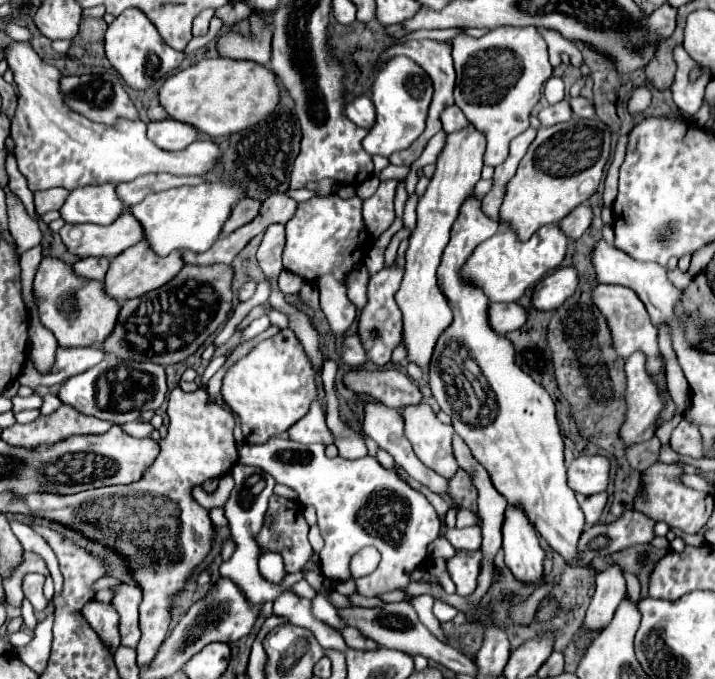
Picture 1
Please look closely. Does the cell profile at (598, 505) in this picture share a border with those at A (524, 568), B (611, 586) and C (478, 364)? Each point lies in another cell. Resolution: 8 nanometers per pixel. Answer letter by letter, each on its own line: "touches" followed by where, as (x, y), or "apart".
A: apart
B: apart
C: touches (581, 509)

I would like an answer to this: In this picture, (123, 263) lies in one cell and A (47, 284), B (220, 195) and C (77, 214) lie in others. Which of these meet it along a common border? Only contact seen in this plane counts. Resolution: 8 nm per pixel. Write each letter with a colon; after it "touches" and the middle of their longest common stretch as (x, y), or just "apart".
A: touches (109, 294)
B: touches (157, 253)
C: apart

